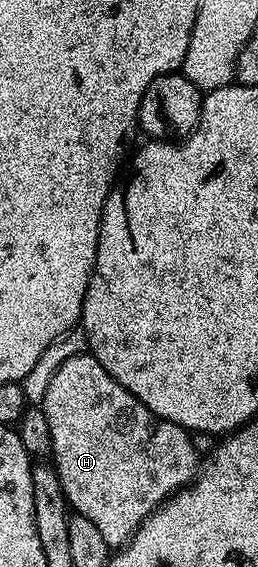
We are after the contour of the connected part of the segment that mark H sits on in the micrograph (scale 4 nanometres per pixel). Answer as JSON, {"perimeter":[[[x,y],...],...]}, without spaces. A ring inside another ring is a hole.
{"perimeter":[[[84,351],[73,355],[73,359],[65,359],[65,363],[61,363],[61,367],[57,367],[57,371],[49,379],[49,387],[43,396],[41,408],[45,411],[45,419],[49,419],[53,464],[57,475],[61,479],[63,494],[67,496],[67,504],[74,512],[79,513],[85,519],[90,519],[99,528],[99,532],[105,538],[107,545],[112,547],[126,545],[131,536],[143,526],[143,520],[150,513],[155,512],[167,498],[190,485],[200,472],[201,460],[199,461],[199,453],[195,450],[194,443],[191,442],[193,440],[192,434],[188,430],[182,429],[177,423],[160,421],[159,418],[152,415],[133,394],[125,391],[125,387],[121,387],[121,383],[117,383],[117,379],[113,379],[109,375],[109,371],[105,371],[105,367],[101,367],[101,363],[97,363],[97,359],[92,357],[90,352]]]}

